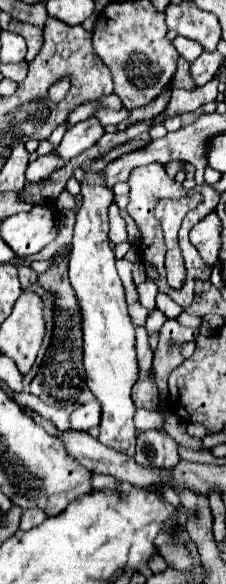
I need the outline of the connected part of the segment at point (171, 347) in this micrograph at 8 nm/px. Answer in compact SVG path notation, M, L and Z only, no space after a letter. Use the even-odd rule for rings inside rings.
M167 320L161 328L159 336L159 348L153 358L153 382L159 388L159 398L165 400L168 395L168 378L173 368L177 368L183 362L181 346L185 342L193 342L199 334L197 328L185 328L177 320Z

